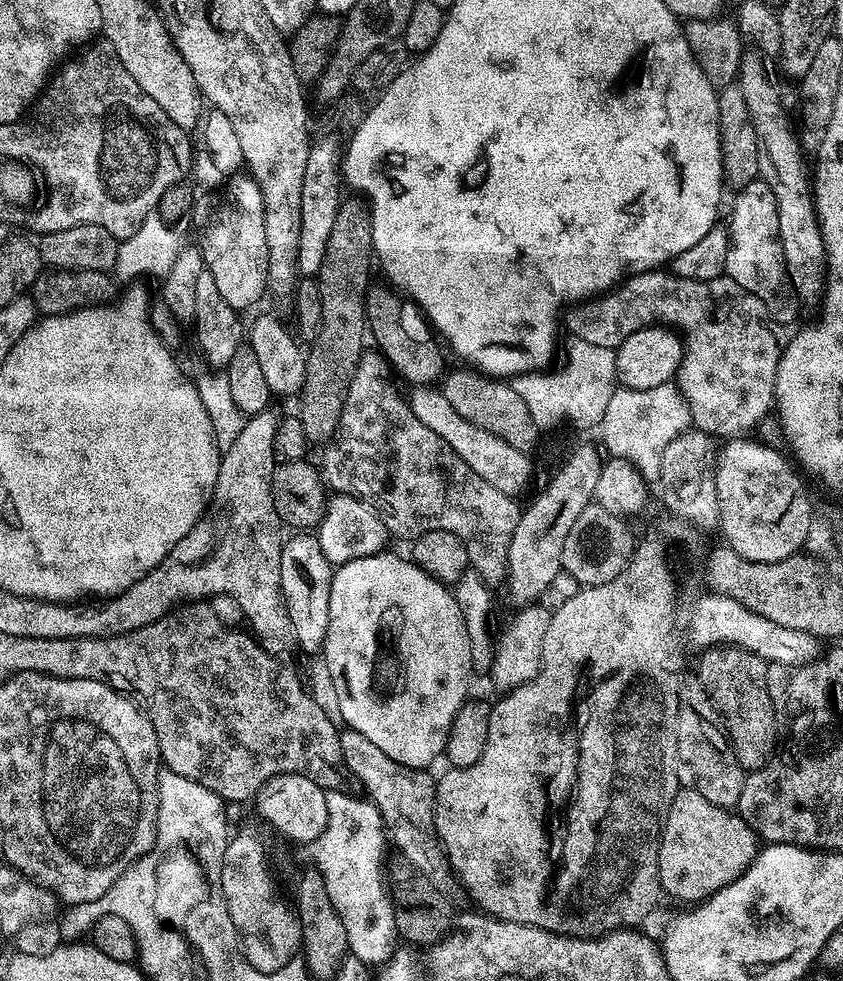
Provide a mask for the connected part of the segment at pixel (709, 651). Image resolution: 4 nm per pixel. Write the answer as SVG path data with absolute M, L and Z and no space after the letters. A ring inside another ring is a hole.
M731 646L705 648L699 655L700 672L708 676L708 688L713 696L711 699L722 717L723 727L732 742L732 749L741 769L762 768L778 748L776 745L778 714L774 710L770 690L766 686L769 661L745 648Z

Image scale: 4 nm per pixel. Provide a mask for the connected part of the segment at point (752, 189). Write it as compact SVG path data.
M757 178L745 188L735 193L736 205L732 208L728 253L724 263L724 272L738 286L752 292L769 308L777 321L792 320L796 316L798 300L792 290L792 281L788 277L788 266L784 261L784 250L778 230L778 206L774 190Z

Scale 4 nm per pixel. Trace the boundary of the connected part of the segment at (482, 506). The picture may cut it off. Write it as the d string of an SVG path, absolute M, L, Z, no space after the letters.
M371 351L361 352L346 390L336 432L323 445L322 475L325 485L333 493L356 496L362 503L371 506L393 537L415 538L431 528L458 534L458 538L462 538L462 546L466 546L471 571L477 572L489 586L503 585L508 579L508 555L514 530L520 521L521 505L516 505L513 497L496 490L485 478L479 477L442 437L414 414L409 397L399 388L401 385L392 365L379 351Z

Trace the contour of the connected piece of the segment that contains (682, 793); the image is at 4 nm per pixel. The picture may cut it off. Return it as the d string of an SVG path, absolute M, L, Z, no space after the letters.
M681 788L660 831L658 874L660 887L678 900L703 902L719 888L738 879L752 865L758 851L758 833L735 811L710 802L698 790Z

